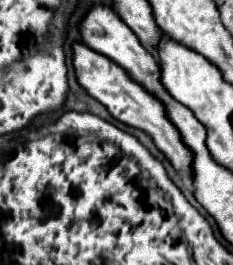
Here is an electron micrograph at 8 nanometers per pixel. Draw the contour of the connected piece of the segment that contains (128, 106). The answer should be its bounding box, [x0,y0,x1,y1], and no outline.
[74,44,192,174]

